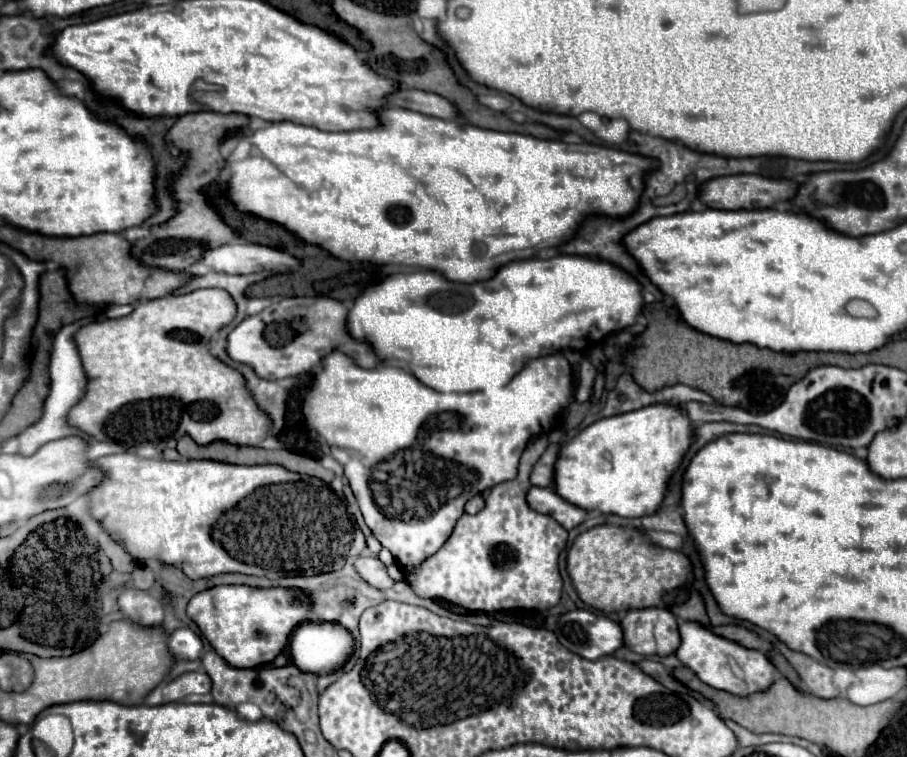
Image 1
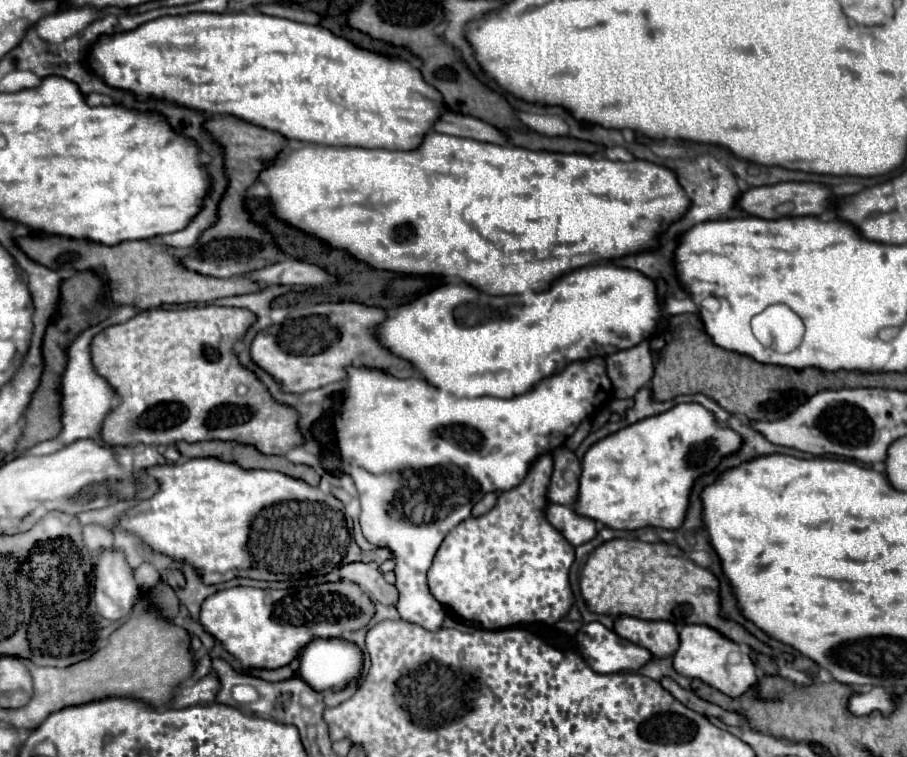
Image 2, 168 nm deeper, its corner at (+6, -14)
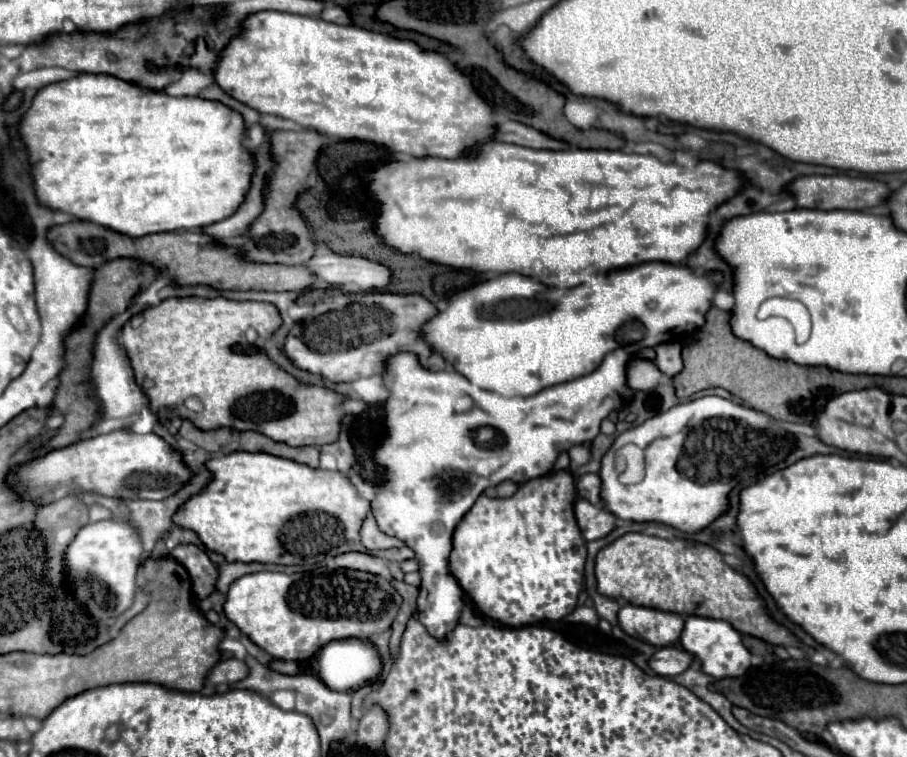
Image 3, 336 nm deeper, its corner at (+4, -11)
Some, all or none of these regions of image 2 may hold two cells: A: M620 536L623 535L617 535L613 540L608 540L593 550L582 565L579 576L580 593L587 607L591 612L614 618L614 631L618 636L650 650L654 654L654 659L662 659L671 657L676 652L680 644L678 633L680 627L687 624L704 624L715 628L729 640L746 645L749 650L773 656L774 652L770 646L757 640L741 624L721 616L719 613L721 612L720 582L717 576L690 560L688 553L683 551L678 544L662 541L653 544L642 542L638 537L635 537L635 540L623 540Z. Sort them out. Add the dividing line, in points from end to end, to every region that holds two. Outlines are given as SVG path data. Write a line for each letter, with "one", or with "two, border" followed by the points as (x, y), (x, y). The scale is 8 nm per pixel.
A: two, border (615, 619), (622, 614), (642, 619), (665, 619), (671, 621), (678, 628)

